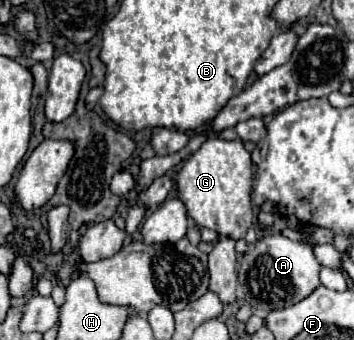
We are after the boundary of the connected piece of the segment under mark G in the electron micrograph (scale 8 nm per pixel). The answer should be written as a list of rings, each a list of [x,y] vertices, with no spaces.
[[[214,135],[208,137],[204,145],[184,161],[176,177],[176,187],[178,197],[196,225],[208,227],[218,235],[228,235],[234,241],[246,237],[246,231],[254,223],[254,213],[250,207],[252,159],[240,139],[224,141]]]

